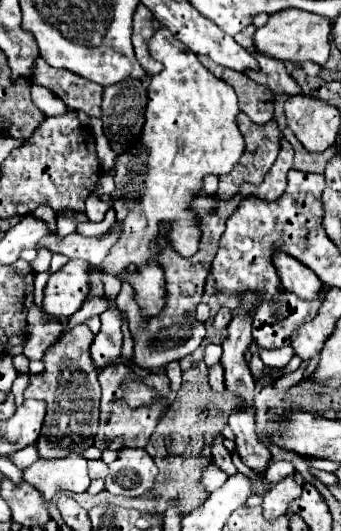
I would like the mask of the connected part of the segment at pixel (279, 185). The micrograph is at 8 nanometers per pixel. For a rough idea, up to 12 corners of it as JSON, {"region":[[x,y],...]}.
{"region":[[280,138],[280,154],[260,186],[244,186],[252,198],[280,198],[294,150]]}

